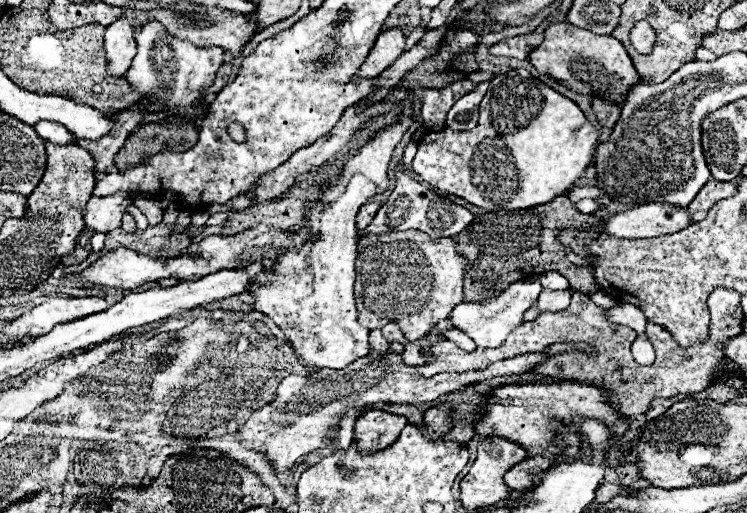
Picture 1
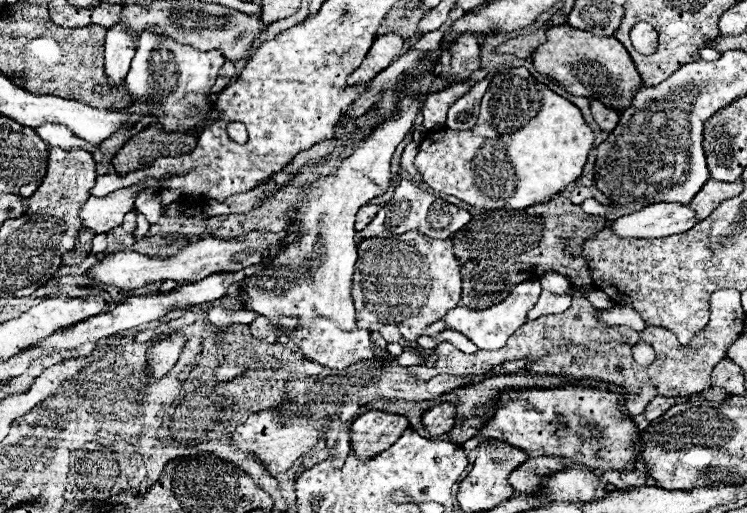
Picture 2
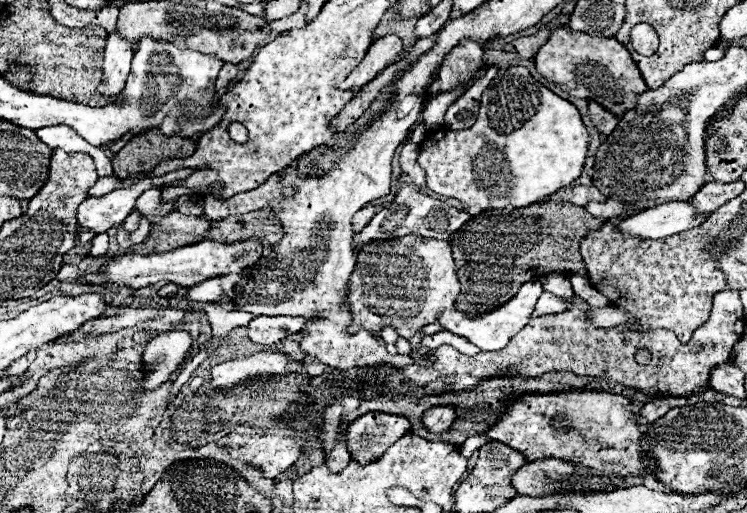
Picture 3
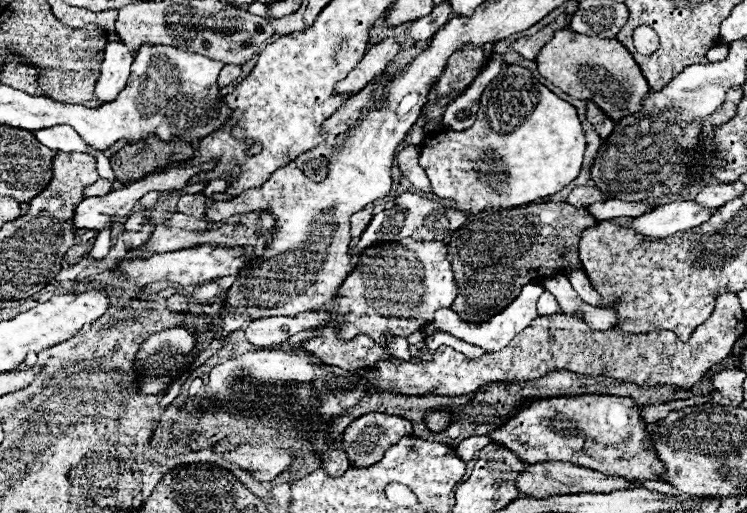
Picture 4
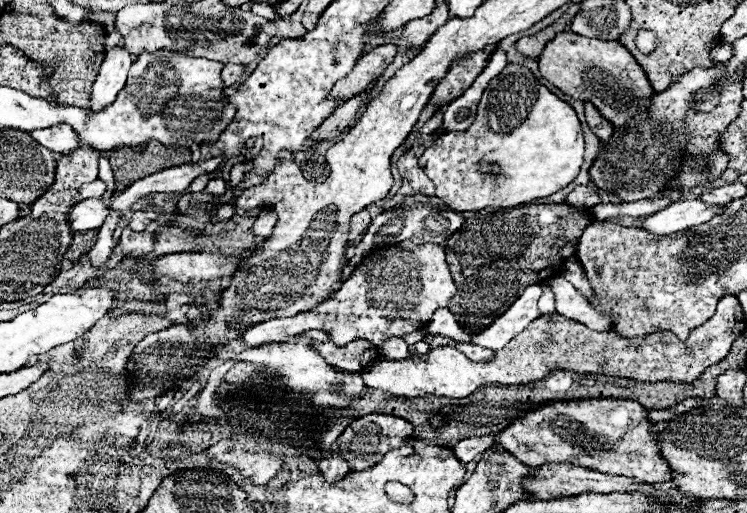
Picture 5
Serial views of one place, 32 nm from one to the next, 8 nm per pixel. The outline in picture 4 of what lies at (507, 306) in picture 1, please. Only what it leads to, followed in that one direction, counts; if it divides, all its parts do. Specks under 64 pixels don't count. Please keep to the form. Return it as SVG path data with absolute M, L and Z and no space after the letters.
M526 284L520 292L520 296L508 306L504 308L502 312L494 314L488 322L480 322L480 324L472 324L472 322L464 322L460 320L460 316L456 312L452 312L450 308L442 308L434 314L434 320L432 320L432 326L436 332L446 332L454 338L460 338L464 342L470 342L470 344L476 344L484 350L490 350L490 352L496 352L496 350L502 350L518 332L522 332L522 328L526 328L526 324L530 324L532 318L538 316L538 310L536 310L536 302L540 298L540 294L544 292L544 288L540 284Z

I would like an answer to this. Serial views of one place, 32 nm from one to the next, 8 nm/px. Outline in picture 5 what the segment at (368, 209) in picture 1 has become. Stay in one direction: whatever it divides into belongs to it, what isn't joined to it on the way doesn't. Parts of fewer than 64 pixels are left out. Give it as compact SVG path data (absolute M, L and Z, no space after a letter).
M362 210L362 212L354 214L354 216L352 216L352 220L350 220L348 242L352 242L356 236L360 236L360 234L370 226L370 222L372 222L372 216L370 216L370 212L368 212L368 210Z

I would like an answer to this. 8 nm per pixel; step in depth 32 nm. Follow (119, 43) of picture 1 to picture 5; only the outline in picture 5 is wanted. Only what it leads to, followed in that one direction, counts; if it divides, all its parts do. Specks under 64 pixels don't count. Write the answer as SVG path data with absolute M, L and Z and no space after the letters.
M112 50L106 52L106 58L100 66L98 78L92 86L92 100L90 100L90 112L100 112L106 108L106 104L112 104L118 96L118 92L126 84L128 70L132 66L132 56L124 50Z

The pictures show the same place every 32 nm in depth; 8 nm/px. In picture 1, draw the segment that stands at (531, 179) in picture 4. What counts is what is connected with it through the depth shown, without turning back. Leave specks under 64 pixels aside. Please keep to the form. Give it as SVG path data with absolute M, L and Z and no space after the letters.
M518 68L518 70L510 70L510 72L504 72L504 74L498 74L498 76L494 76L494 78L490 80L490 88L488 88L488 92L486 92L486 96L484 96L484 100L482 100L482 104L480 104L480 120L478 120L476 128L466 130L466 132L458 132L458 130L446 128L446 130L440 130L440 132L430 132L430 134L426 134L426 136L420 140L420 144L418 144L418 152L416 152L416 156L414 156L412 168L414 168L414 172L416 172L424 182L428 182L432 188L442 190L442 192L446 192L446 194L454 194L454 196L458 196L458 198L464 198L468 204L474 204L474 206L478 206L478 208L484 208L484 210L522 210L522 208L538 206L538 204L548 204L548 202L554 200L556 196L564 196L564 194L570 190L570 186L582 176L584 168L592 162L592 152L594 152L596 146L598 146L596 138L598 138L596 128L586 120L584 112L582 112L572 100L564 98L562 94L558 94L556 90L552 90L550 86L546 86L544 82L532 78L528 70Z

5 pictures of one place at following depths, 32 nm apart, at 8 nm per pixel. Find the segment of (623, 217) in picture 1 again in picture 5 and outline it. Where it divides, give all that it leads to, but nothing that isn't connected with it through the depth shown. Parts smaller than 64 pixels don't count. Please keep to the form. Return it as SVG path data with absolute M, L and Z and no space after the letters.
M678 200L674 204L670 204L668 208L648 216L640 228L648 230L650 234L674 234L678 230L686 230L690 226L696 224L704 224L708 222L712 216L718 216L720 212L724 212L726 206L710 206L702 200Z

